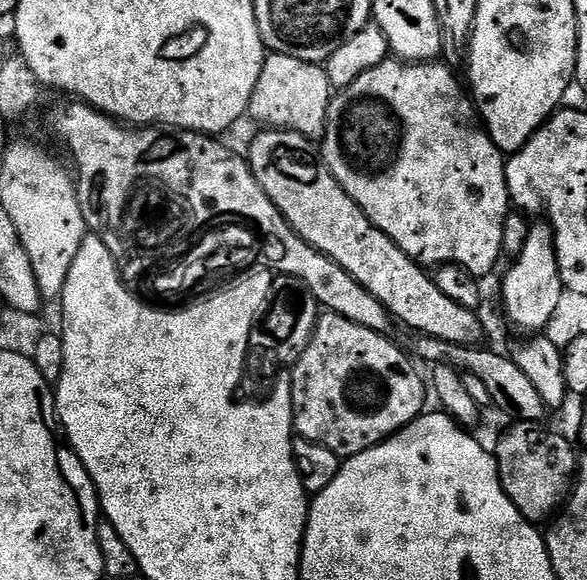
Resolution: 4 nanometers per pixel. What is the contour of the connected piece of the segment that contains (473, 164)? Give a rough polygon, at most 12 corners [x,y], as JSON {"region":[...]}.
{"region":[[443,61],[333,94],[322,162],[425,269],[488,275],[505,156]]}

